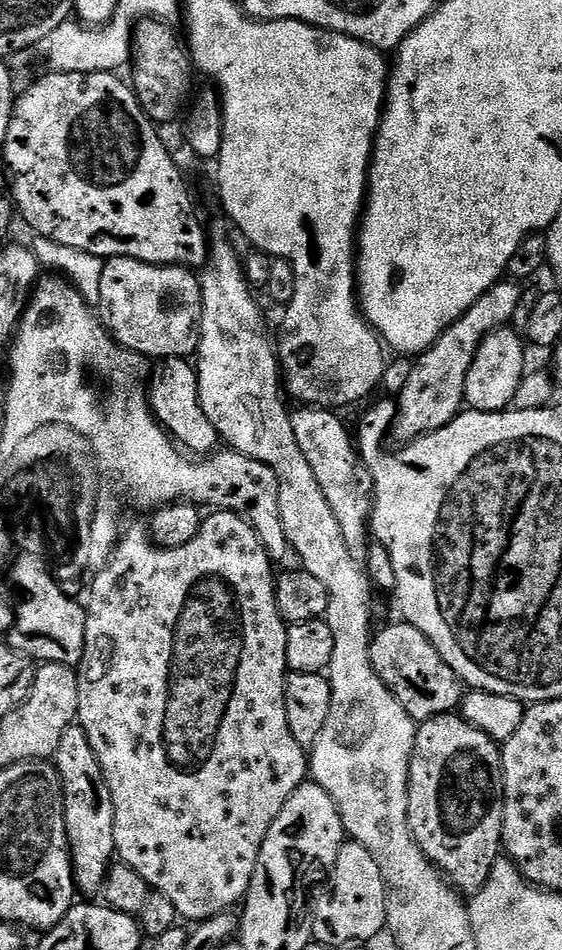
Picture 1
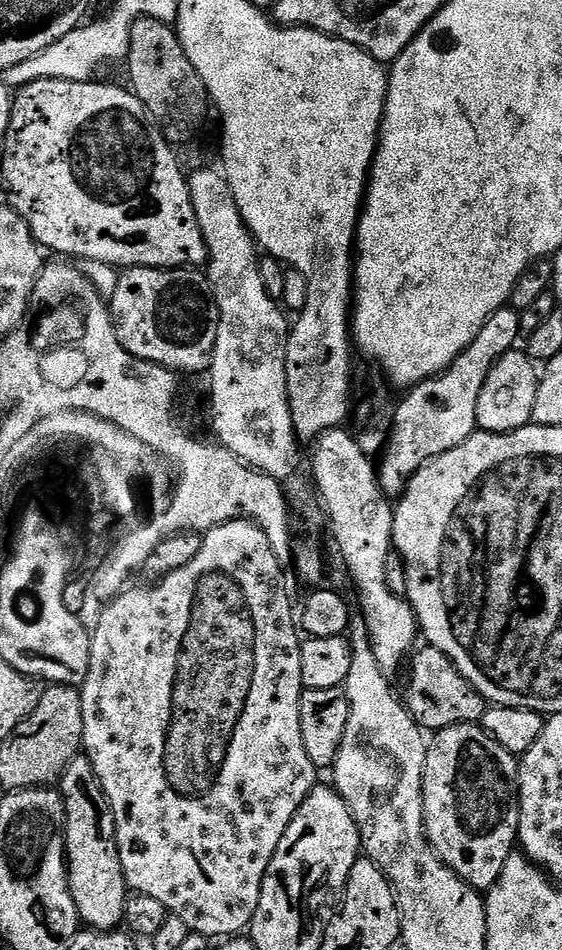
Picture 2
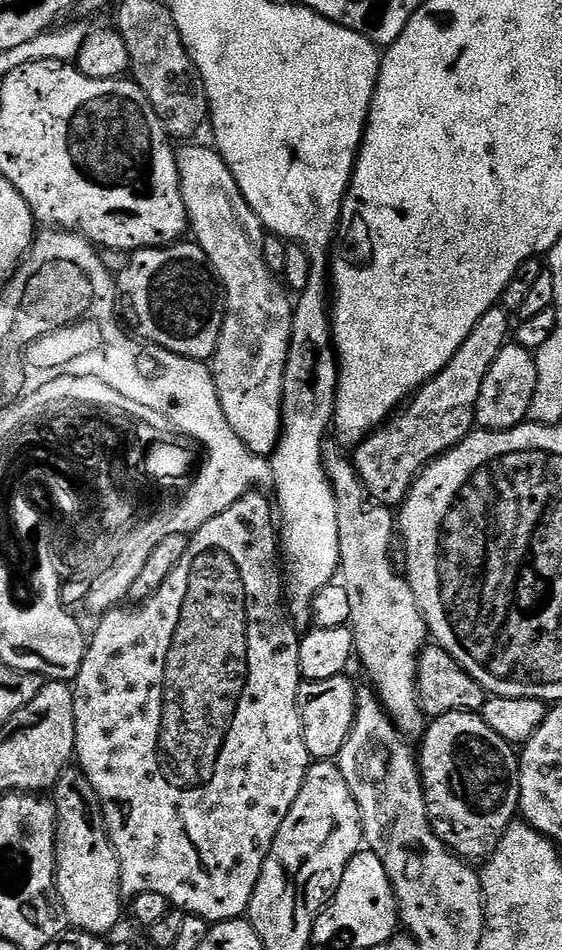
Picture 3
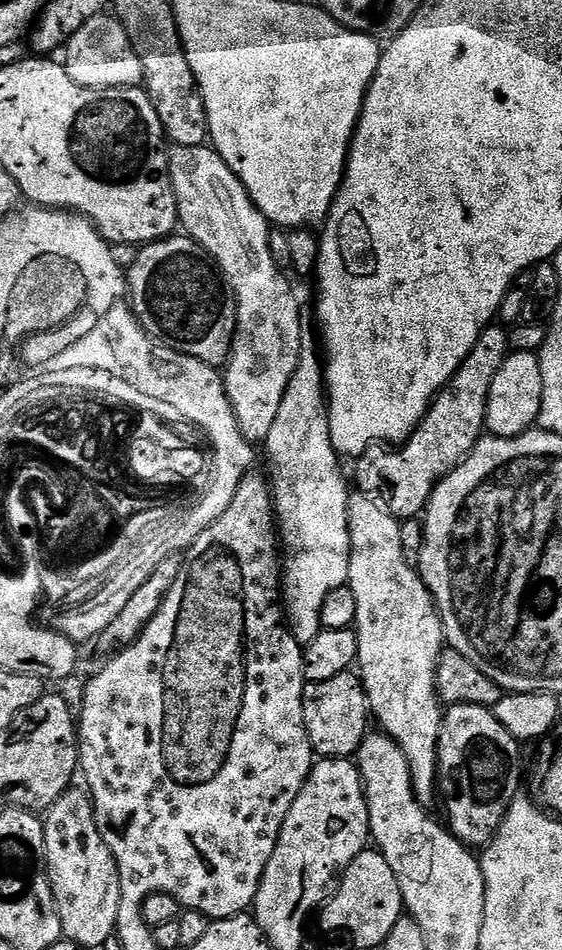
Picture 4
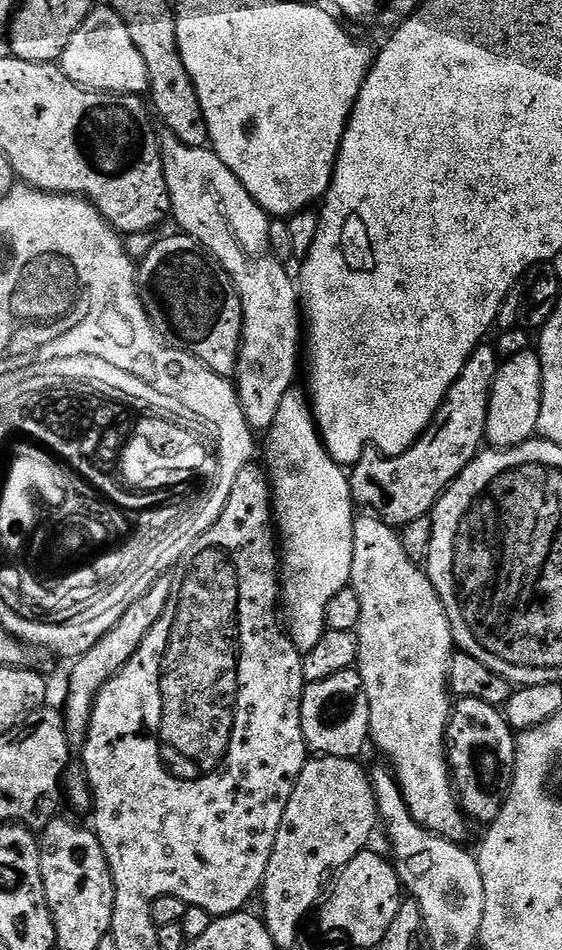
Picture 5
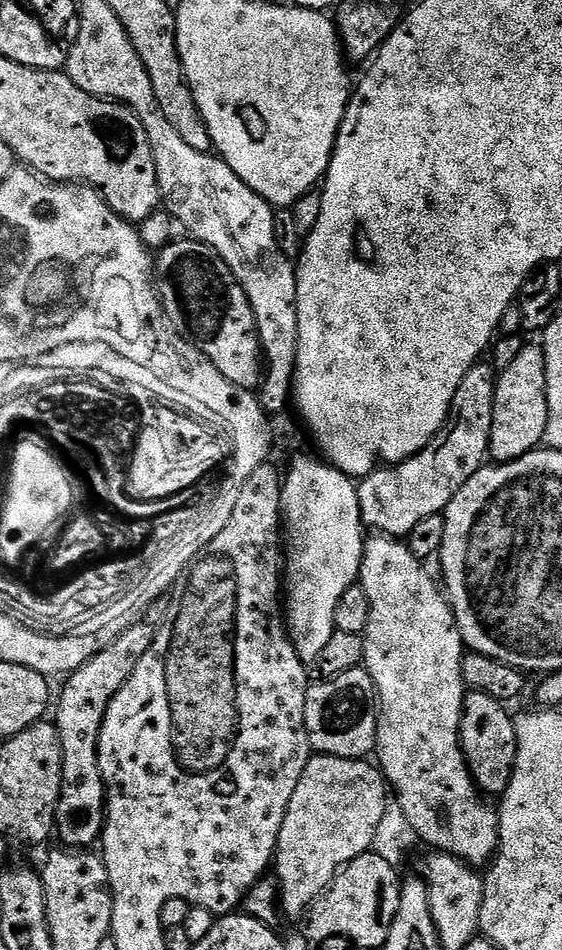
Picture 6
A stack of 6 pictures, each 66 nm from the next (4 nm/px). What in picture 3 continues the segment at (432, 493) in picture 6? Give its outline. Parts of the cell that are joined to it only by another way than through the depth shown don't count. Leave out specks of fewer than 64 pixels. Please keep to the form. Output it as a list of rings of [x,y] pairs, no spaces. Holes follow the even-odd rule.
[[[500,306],[489,310],[478,322],[478,326],[470,334],[470,338],[466,338],[466,342],[462,342],[458,354],[454,354],[451,362],[435,378],[427,380],[411,399],[387,421],[383,430],[371,433],[355,445],[356,473],[359,474],[360,481],[367,488],[368,495],[373,496],[379,504],[385,506],[403,505],[404,499],[408,497],[408,491],[412,488],[412,483],[416,481],[417,476],[437,456],[443,456],[444,453],[455,448],[457,444],[461,444],[472,433],[476,424],[476,403],[482,390],[482,382],[486,378],[494,358],[498,358],[498,354],[510,340],[508,319],[510,319],[509,313]]]

